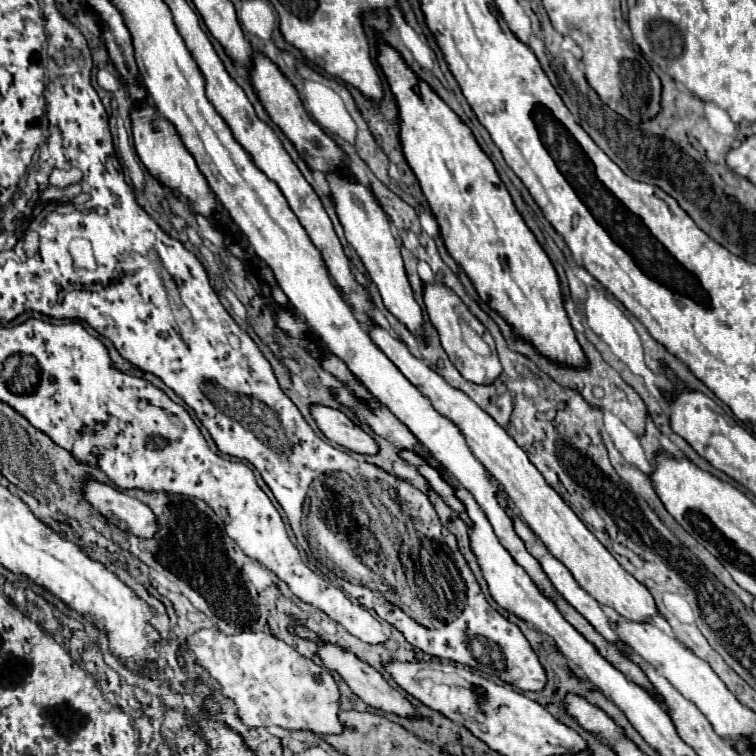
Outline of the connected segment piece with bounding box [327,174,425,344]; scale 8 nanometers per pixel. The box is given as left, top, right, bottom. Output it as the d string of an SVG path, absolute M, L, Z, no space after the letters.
M327 174L327 182L331 184L331 190L333 190L335 208L337 208L339 220L345 228L345 238L355 248L355 252L359 254L363 266L367 268L369 278L375 282L375 286L377 286L377 290L383 298L385 308L409 332L413 332L419 342L425 344L423 312L421 312L421 306L413 298L413 290L411 290L411 284L407 280L403 260L401 260L401 254L399 254L399 246L397 246L397 240L393 236L391 222L389 222L387 214L377 204L373 192L367 186L363 186L361 182L351 182L349 176L345 176L345 174Z

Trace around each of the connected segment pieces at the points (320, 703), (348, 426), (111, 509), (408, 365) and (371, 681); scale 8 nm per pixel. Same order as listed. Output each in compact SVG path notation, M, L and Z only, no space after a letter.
M217 628L199 630L187 640L187 648L195 652L197 662L211 672L213 678L221 684L225 696L233 698L241 720L251 726L279 726L283 730L309 730L315 734L341 734L343 726L337 718L339 714L339 688L331 672L325 666L317 666L313 660L301 656L293 646L275 638L273 634L255 634L243 632L237 636L225 636Z
M311 406L311 414L319 430L331 442L345 446L351 452L365 454L365 456L379 452L377 442L367 432L363 432L359 426L355 426L343 412L327 408L327 406Z
M93 480L87 482L83 496L121 530L131 532L137 538L153 538L157 534L157 516L137 498L131 498L117 488Z
M367 320L367 332L373 344L399 368L399 372L423 394L429 398L431 406L451 420L461 434L465 436L465 442L469 444L469 450L473 456L487 468L487 472L503 486L503 492L513 502L517 514L521 520L533 528L533 532L541 538L541 542L547 546L547 550L559 558L575 576L575 580L585 588L599 604L615 608L623 618L635 620L635 622L647 622L649 616L659 614L653 602L653 596L649 590L637 582L627 570L621 568L621 564L609 554L609 550L589 532L589 528L579 520L579 516L561 500L561 496L545 482L541 472L533 466L529 456L515 444L515 440L487 414L483 412L467 394L447 384L435 370L427 366L425 360L415 358L409 348L393 338L385 328L379 324Z
M323 644L319 648L319 658L323 660L323 664L329 668L329 670L335 670L343 676L343 680L349 684L349 688L371 708L377 708L377 710L383 710L383 712L391 712L391 714L397 714L397 716L405 716L405 718L419 718L419 712L415 710L415 706L393 686L387 684L387 680L375 670L371 668L369 664L361 662L357 656L353 656L351 652L335 646L335 644Z

